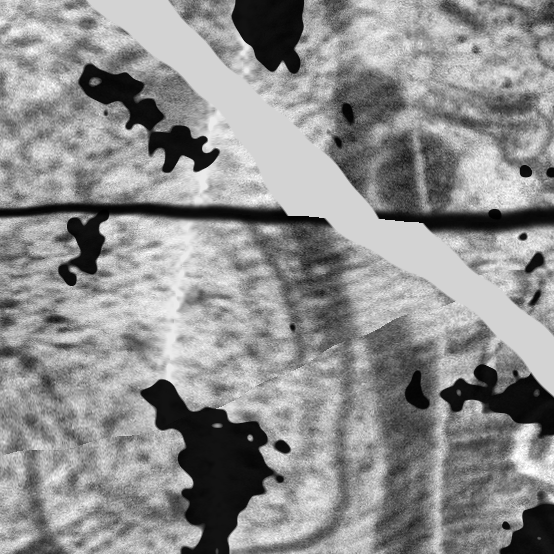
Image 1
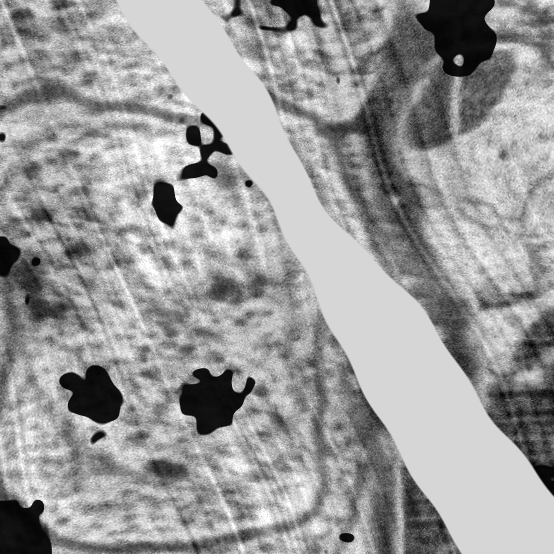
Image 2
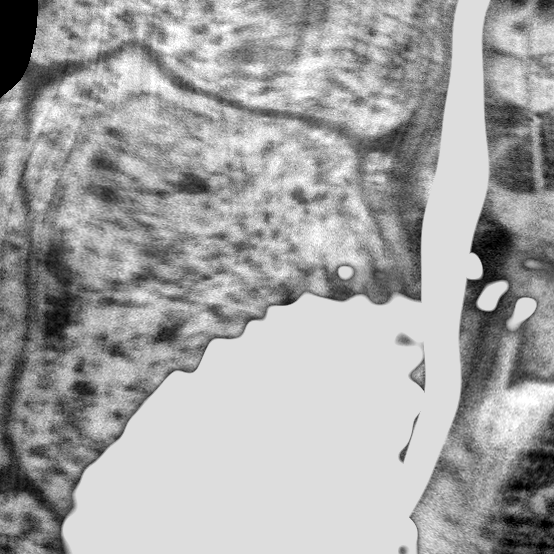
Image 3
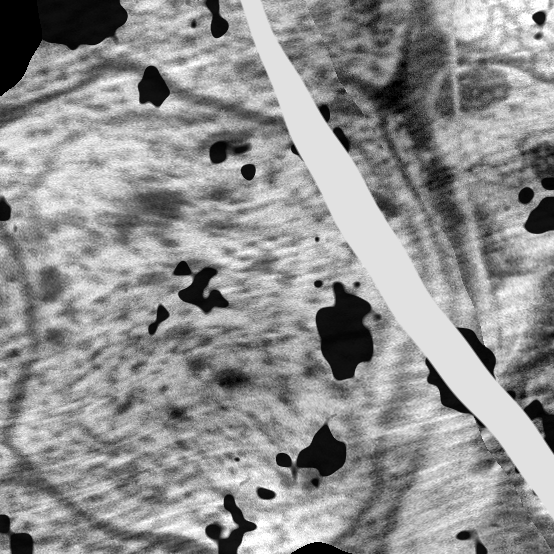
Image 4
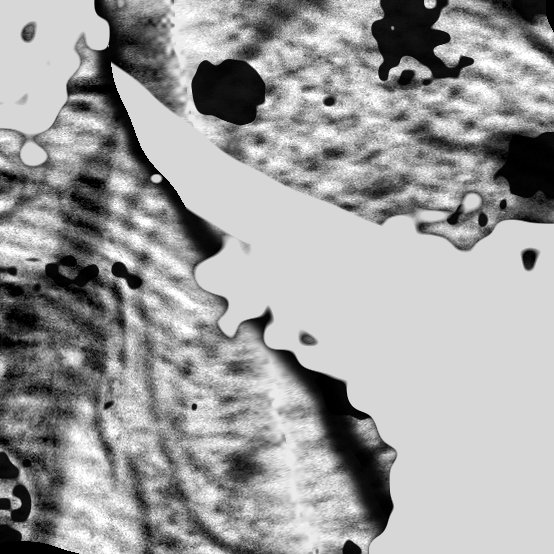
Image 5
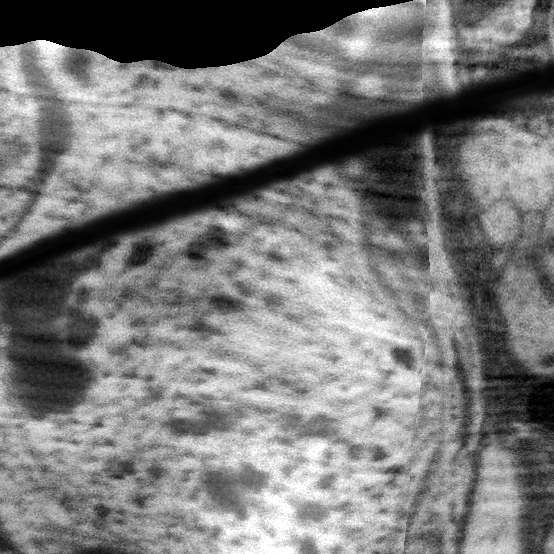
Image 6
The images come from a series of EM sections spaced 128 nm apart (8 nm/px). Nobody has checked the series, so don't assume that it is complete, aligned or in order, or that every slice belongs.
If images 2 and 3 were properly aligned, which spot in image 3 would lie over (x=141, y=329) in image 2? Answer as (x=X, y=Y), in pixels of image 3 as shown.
(x=194, y=323)

